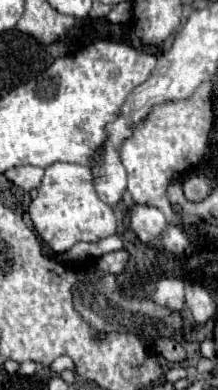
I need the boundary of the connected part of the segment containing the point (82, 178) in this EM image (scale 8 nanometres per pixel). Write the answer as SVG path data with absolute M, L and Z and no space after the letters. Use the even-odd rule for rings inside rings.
M52 163L46 167L42 185L38 187L38 197L32 199L28 213L38 235L56 253L64 253L80 241L96 243L116 233L116 215L104 201L100 201L92 169L84 165Z

